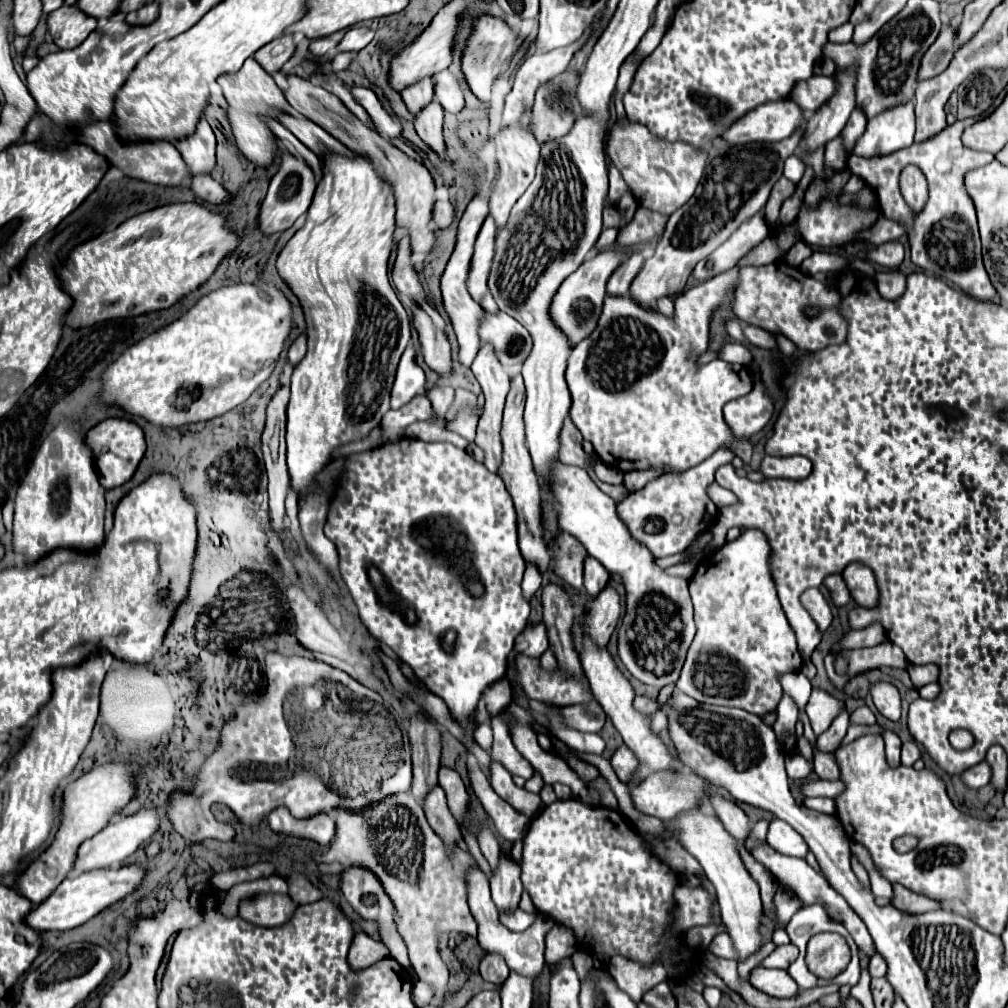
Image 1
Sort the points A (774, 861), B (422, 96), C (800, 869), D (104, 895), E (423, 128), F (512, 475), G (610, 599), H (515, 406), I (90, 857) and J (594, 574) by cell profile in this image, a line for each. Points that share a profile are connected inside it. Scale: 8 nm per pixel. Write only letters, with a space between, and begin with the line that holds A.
A C
B
D
E
F H
G
I
J

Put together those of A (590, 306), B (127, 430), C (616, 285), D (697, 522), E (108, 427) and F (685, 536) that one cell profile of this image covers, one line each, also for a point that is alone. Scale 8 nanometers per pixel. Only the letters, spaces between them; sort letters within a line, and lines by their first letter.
A
B E
C
D F

